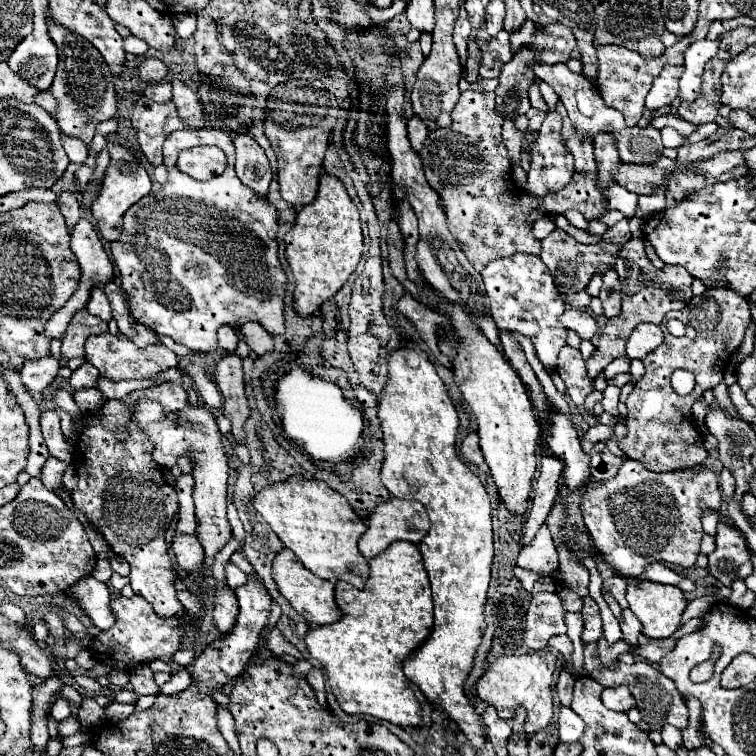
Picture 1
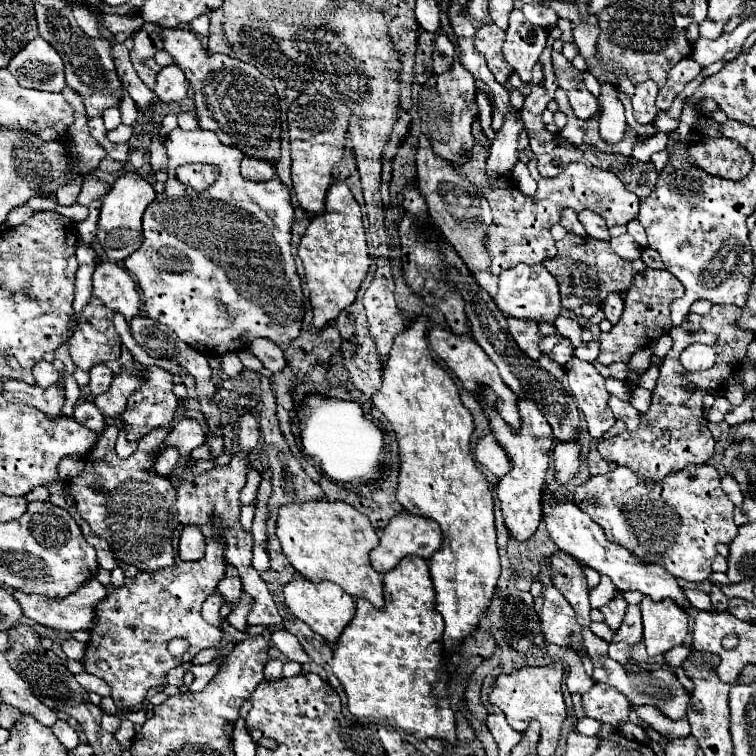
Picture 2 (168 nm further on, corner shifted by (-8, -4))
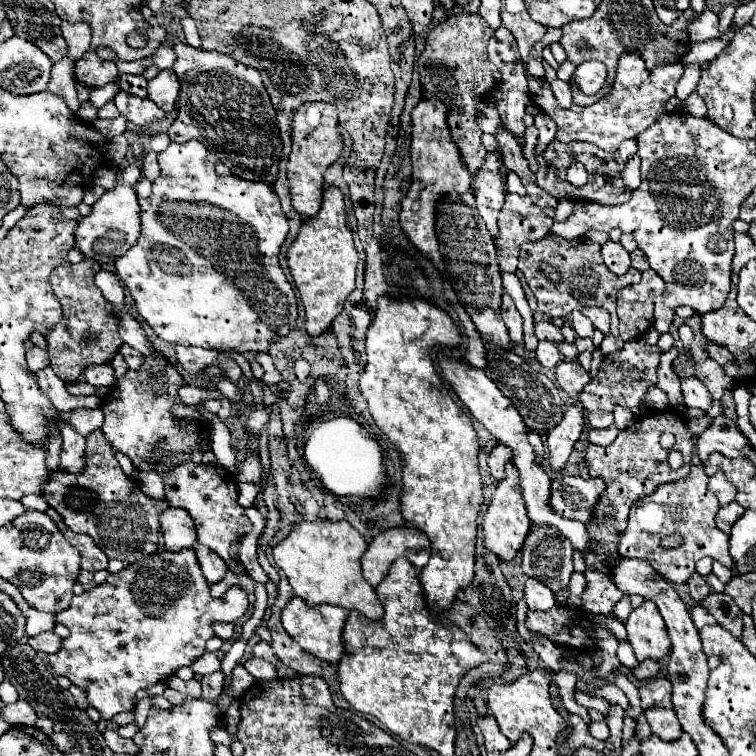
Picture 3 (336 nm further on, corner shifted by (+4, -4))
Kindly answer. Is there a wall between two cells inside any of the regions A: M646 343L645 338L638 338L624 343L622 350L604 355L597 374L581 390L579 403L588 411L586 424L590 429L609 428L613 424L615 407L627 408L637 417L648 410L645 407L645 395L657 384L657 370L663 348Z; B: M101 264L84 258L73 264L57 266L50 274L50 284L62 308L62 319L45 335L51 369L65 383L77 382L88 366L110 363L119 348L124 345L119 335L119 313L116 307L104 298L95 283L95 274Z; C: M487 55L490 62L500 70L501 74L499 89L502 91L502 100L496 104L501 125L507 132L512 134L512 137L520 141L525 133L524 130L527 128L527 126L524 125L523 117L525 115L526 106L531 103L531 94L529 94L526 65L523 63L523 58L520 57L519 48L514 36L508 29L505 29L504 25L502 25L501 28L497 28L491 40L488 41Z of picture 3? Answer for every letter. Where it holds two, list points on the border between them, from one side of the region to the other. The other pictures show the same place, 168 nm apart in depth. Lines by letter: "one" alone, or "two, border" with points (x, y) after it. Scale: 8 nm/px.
A: one
B: one
C: one

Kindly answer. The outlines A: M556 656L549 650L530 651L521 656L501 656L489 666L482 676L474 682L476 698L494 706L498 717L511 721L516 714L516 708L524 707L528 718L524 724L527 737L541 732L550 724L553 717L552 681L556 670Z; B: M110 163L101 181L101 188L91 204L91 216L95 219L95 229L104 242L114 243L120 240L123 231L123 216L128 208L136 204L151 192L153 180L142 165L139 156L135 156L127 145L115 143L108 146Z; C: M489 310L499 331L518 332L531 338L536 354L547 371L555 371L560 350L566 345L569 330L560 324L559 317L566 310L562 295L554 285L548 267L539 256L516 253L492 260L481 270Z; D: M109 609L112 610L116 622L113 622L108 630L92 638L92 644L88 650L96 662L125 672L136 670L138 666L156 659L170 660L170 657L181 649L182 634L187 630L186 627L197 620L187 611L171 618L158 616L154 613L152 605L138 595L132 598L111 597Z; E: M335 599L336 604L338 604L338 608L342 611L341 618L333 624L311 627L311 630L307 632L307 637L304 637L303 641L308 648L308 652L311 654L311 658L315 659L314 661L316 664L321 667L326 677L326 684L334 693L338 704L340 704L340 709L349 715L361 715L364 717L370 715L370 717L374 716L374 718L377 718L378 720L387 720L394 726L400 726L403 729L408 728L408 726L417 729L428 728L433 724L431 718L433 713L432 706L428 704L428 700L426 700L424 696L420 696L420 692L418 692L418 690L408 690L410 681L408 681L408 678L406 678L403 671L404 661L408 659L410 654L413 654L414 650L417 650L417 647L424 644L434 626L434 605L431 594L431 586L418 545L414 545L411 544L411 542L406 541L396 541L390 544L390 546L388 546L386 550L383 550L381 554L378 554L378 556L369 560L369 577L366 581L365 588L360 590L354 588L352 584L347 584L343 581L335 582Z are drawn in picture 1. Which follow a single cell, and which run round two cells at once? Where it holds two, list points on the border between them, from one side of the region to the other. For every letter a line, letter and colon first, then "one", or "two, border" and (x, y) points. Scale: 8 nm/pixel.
A: one
B: one
C: one
D: one
E: one

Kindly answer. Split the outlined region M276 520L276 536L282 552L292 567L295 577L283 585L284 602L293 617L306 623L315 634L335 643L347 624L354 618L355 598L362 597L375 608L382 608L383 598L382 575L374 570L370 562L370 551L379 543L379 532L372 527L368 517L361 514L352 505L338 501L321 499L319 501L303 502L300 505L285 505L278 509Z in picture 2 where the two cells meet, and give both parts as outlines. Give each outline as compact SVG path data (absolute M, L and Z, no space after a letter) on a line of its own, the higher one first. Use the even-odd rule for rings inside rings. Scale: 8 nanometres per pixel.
M324 499L303 502L300 505L285 505L278 509L277 514L276 536L282 552L295 568L295 573L300 573L314 583L330 581L340 586L354 599L362 597L368 600L375 608L384 606L382 575L374 570L369 559L370 551L379 543L379 532L372 527L366 515L361 514L357 508L353 508L346 502Z
M295 573L295 577L291 582L283 585L284 602L288 606L293 617L299 618L301 622L306 623L315 634L335 643L347 624L354 618L355 599L347 592L344 592L340 586L333 584L330 581L311 582L301 576L300 573Z

